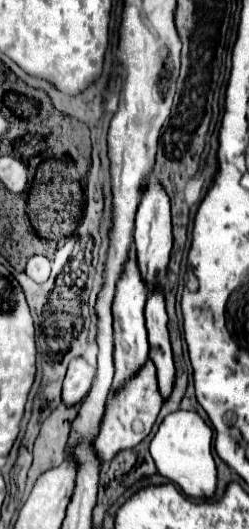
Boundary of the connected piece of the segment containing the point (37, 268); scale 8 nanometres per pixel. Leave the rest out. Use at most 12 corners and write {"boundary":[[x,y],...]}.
{"boundary":[[43,255],[27,261],[25,273],[45,283],[51,275],[51,261]]}

